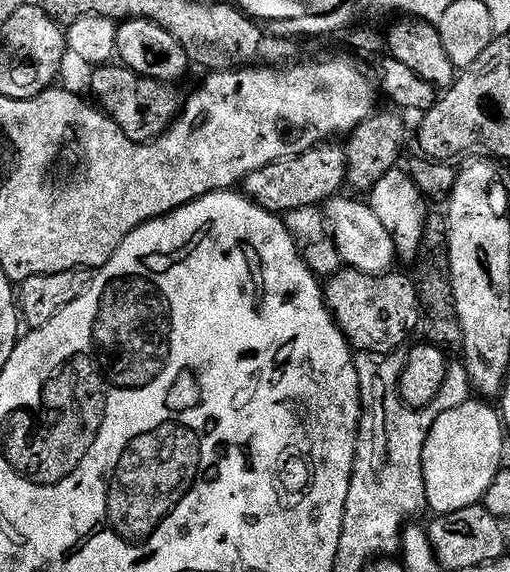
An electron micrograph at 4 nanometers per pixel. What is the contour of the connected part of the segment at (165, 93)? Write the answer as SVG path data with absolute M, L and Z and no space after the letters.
M106 64L95 69L90 78L97 105L117 122L118 126L133 142L149 142L158 138L174 123L183 105L183 95L178 95L179 87L169 82L142 78L121 64Z

